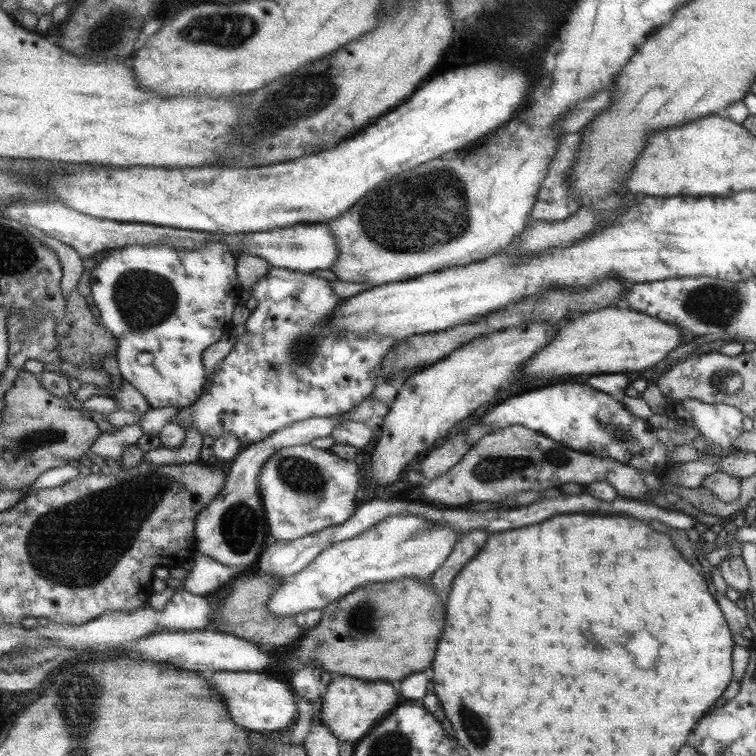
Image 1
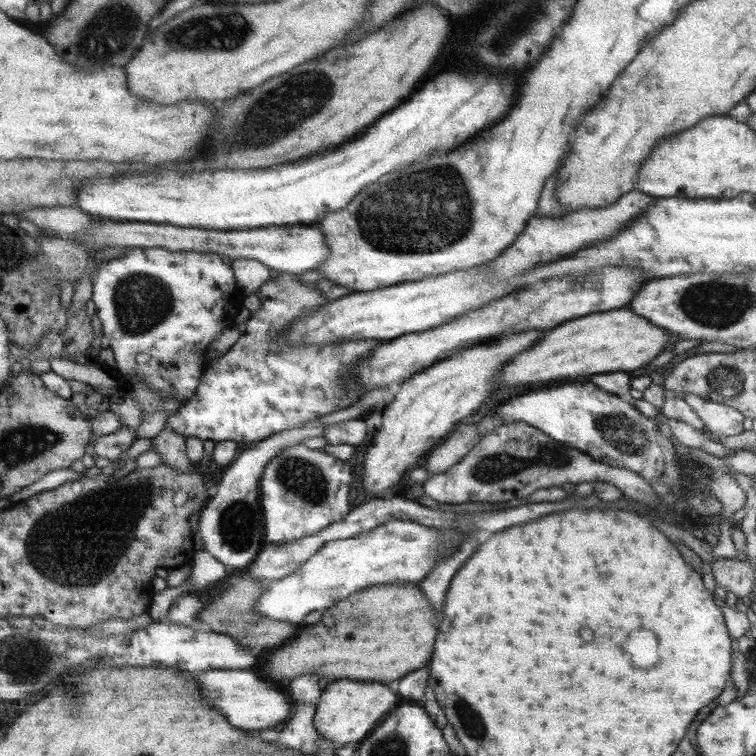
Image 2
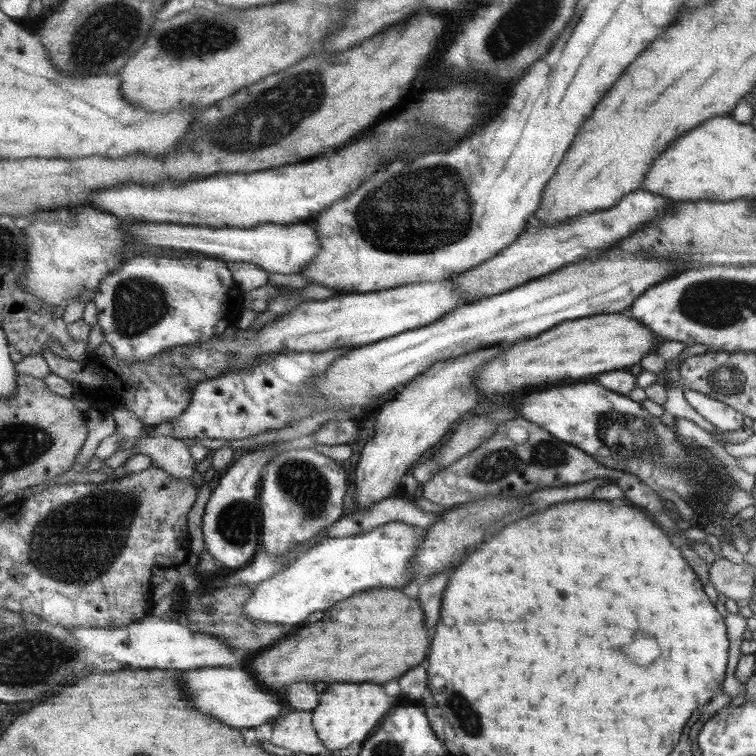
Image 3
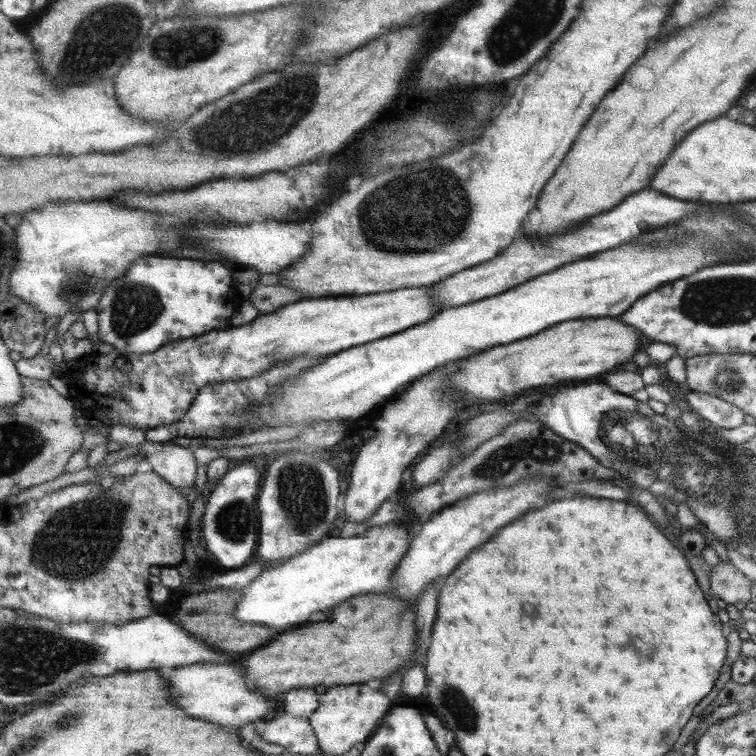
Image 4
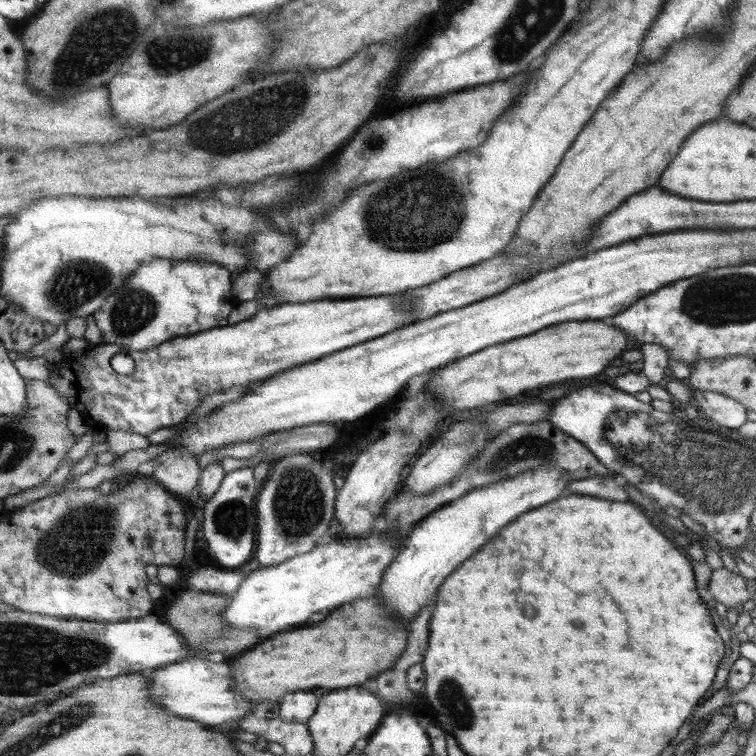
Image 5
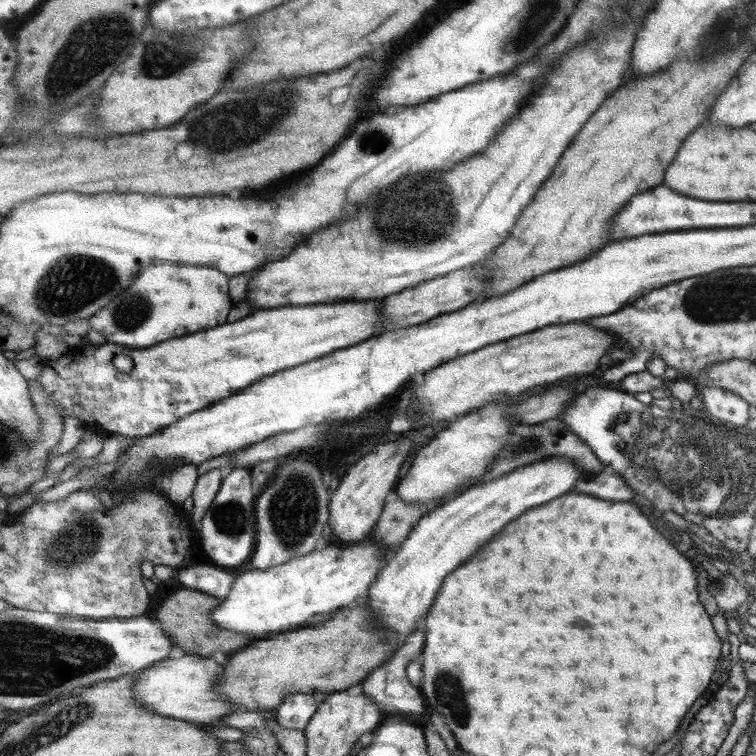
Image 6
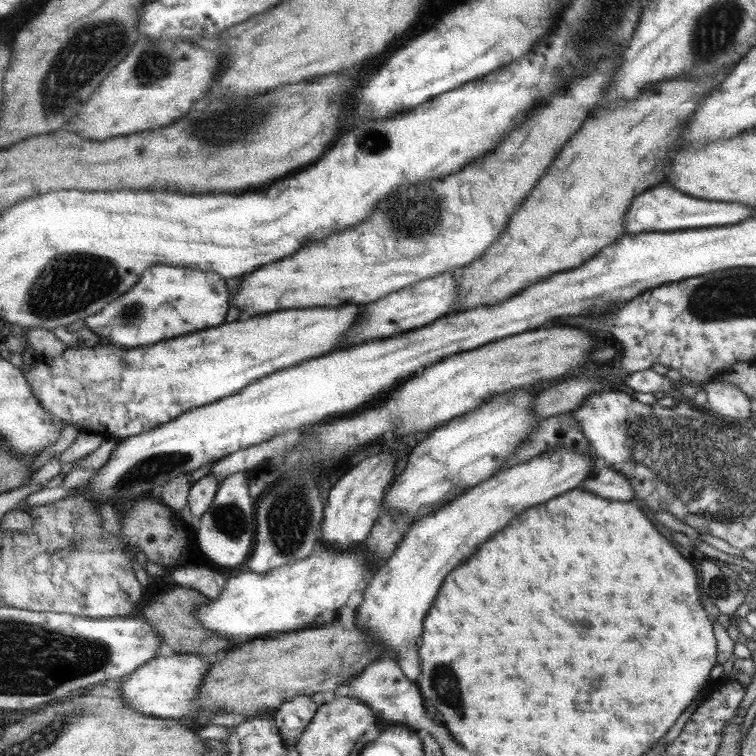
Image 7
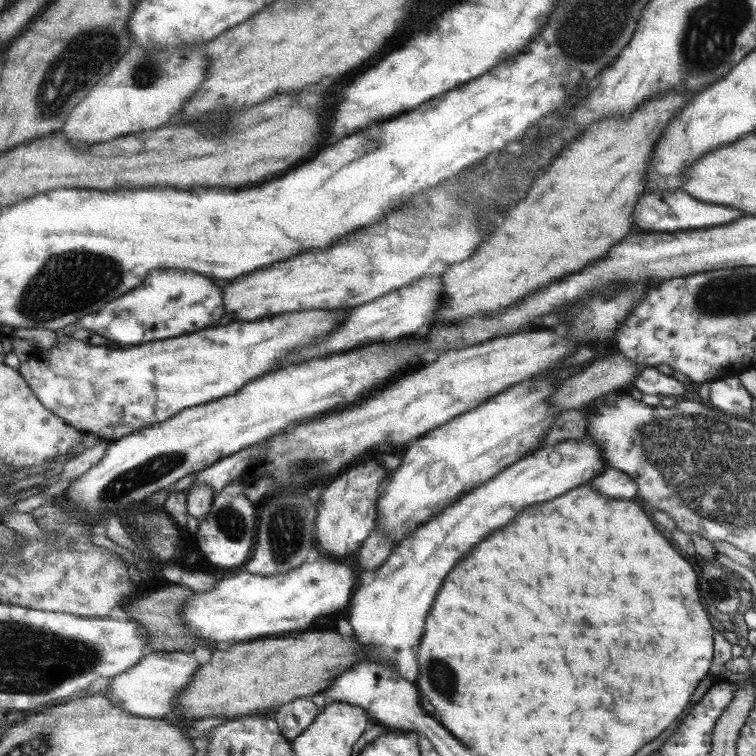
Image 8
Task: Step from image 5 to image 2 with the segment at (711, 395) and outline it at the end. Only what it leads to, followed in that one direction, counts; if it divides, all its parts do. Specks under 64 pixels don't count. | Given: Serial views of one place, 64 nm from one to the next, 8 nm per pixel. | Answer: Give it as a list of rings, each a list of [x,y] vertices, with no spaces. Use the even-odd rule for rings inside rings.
[[[685,393],[684,401],[693,409],[706,426],[705,434],[717,441],[741,432],[741,414],[730,406],[711,402],[696,394]]]

